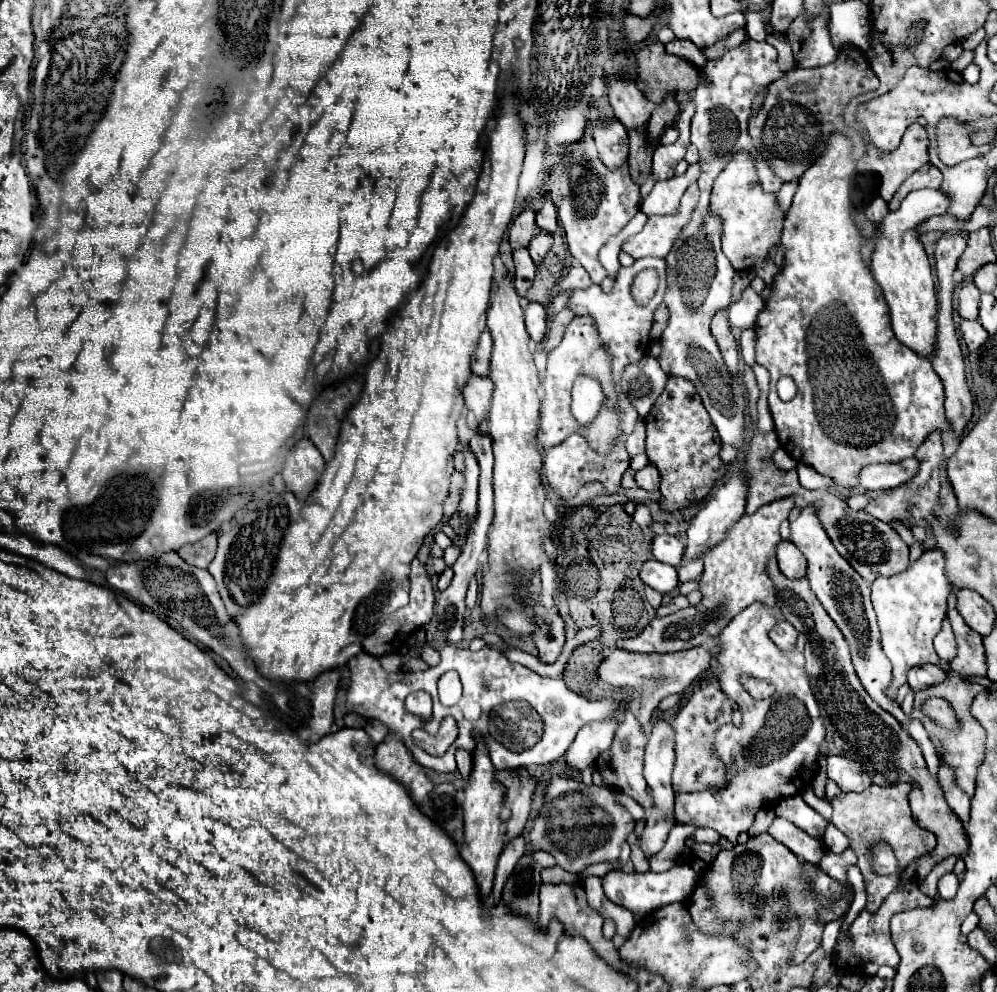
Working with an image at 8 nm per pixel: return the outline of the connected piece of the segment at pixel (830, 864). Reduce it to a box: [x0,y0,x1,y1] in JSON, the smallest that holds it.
[820,848,856,886]

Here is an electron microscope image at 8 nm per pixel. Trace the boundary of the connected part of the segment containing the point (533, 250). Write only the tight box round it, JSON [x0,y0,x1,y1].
[528,228,552,266]

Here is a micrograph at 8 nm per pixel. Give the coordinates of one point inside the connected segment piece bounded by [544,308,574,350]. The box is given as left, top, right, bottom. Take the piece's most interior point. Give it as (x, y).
(558, 324)

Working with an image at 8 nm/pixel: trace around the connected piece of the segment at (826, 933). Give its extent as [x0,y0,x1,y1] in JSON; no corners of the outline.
[821,914,846,955]

